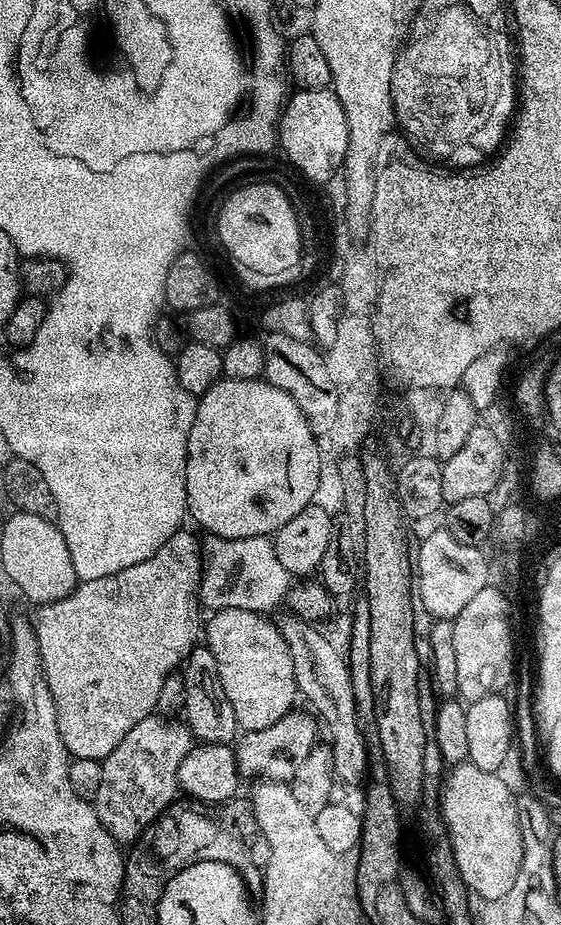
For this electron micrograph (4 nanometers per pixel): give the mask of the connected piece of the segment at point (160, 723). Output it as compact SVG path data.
M160 714L142 718L102 762L102 786L98 786L94 807L102 826L121 845L136 841L177 799L176 771L194 747L194 737L187 723L171 724L168 720Z

